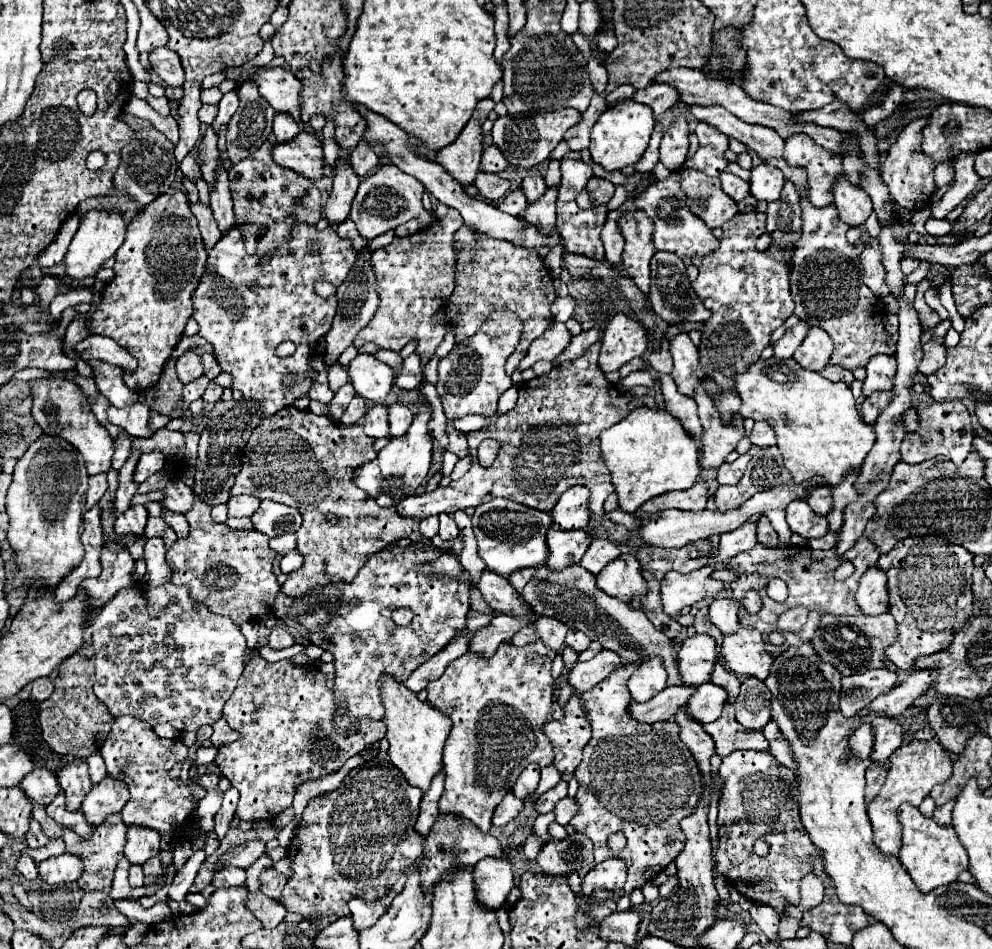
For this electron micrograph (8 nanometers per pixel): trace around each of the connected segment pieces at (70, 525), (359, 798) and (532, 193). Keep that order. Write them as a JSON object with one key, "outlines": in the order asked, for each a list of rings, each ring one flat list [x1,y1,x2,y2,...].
{"outlines":[[[53,435,33,441,17,461,7,491,7,513,11,519,7,541,17,551,15,561,19,565,13,581,15,589,23,583,29,583,29,587,55,587,73,565,81,563,83,545,79,537,83,529,87,477,81,453,69,441]],[[371,759,351,769,339,789,313,797,307,803,303,819,295,829,295,837,287,847,293,875,287,881,279,901,293,913,309,915,313,927,321,929,331,921,349,915,349,899,359,897,363,901,375,901,385,895,399,875,405,873,405,869,411,867,423,853,425,839,415,831,421,797,423,791,405,783,401,771,391,763]],[[529,171,529,173,527,173,527,177,521,181,521,187,525,189,525,195,527,195,527,199,529,199,529,201,539,199,539,197,543,195,543,191,547,189,545,179,543,179,537,171]]]}

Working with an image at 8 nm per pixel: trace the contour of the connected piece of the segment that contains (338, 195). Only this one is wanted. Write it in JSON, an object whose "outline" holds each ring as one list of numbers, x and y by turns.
{"outline":[[337,159,333,175,333,191,323,209,323,215,327,217,329,225,337,225,343,219,347,219,357,187,359,187,359,177,357,173,353,173,351,163,347,159]]}

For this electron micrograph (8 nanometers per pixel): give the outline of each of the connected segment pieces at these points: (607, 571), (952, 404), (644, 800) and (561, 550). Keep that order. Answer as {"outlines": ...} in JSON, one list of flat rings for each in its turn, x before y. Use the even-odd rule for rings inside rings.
{"outlines":[[[623,553,617,561,611,561,597,573,597,587,607,595,625,603,641,601,647,593,639,561,631,553]],[[915,401,913,407,917,409,919,415,919,429,903,437,901,461,909,465,917,465,941,455,961,465,965,457,971,453,971,441,973,441,973,423,967,407,961,401,943,401,943,403]],[[623,663,617,671,611,673,605,681,601,681,597,687,591,691,583,693,581,699,585,701,585,711,591,721,593,737,583,749,583,761,575,769,575,777,579,781,579,791,575,795,575,801,579,805,577,815,571,819,571,825,575,827,577,833,587,835,593,845,595,845,595,861,593,865,617,857,627,863,627,881,625,887,619,893,609,893,609,891,593,891,595,903,605,901,605,899,619,899,621,895,631,893,635,887,643,887,649,879,653,879,659,871,663,871,675,857,681,853,685,845,685,835,679,829,679,821,687,815,693,813,697,799,701,795,701,773,695,765,693,755,689,755,689,749,685,743,679,739,677,723,673,721,659,721,653,725,647,723,637,723,627,715,627,705,629,705,629,689,627,689,627,679,635,671,637,665],[623,831,627,837,627,845,623,851,615,853,609,845,607,839,611,833]],[[549,529,549,533,547,533,547,547,549,547,547,567,565,569,569,565,579,563,589,545,591,545,591,539,583,531]]]}

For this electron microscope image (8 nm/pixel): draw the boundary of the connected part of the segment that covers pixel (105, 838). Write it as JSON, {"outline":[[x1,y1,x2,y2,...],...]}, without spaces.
{"outline":[[113,813,109,815,93,833,93,837,89,839,83,839,83,837,77,837,77,833,73,833,73,829,63,829,63,841,67,845,67,853,73,853,73,855,79,855,83,859,83,873,77,881,77,885,85,891,109,891,111,889,111,881,113,881,113,871,117,867,117,863,125,857,123,855,123,845,125,845,125,833,127,833,129,827,123,825,121,821,121,813]]}

